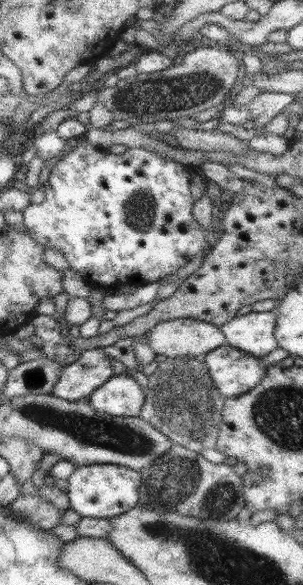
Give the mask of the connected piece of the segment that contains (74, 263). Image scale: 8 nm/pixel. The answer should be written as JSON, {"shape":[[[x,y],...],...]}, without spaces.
{"shape":[[[84,140],[54,165],[54,168],[50,171],[48,181],[46,181],[46,186],[44,186],[45,199],[42,203],[30,204],[26,207],[23,211],[24,225],[27,232],[38,243],[50,249],[59,250],[65,256],[70,269],[76,271],[78,275],[82,275],[89,286],[109,289],[131,286],[135,289],[148,283],[158,282],[184,267],[188,261],[194,259],[200,251],[204,251],[204,247],[207,247],[213,241],[212,235],[194,219],[193,205],[195,199],[192,197],[189,184],[190,168],[190,165],[183,165],[170,158],[160,156],[159,149],[128,148],[124,153],[113,154]]]}

